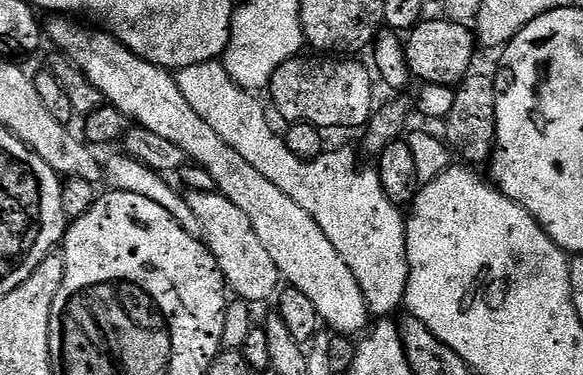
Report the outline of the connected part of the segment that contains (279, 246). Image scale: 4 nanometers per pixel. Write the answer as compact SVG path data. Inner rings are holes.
M67 16L52 18L55 19L45 26L48 39L54 45L56 42L63 49L60 51L103 93L104 99L125 112L136 127L157 132L157 136L177 144L177 148L186 150L200 167L209 172L209 176L213 176L218 193L233 200L233 204L249 216L257 236L265 244L269 256L273 256L273 264L277 264L280 275L286 281L288 278L294 289L305 292L305 296L317 304L317 312L330 329L332 326L333 331L346 336L355 336L358 330L368 329L369 309L361 284L349 264L341 260L337 248L333 248L317 220L313 220L301 204L293 204L293 200L281 192L278 182L261 176L261 172L257 172L241 152L229 148L193 103L181 96L178 81L168 71L138 58L102 29L86 30Z

